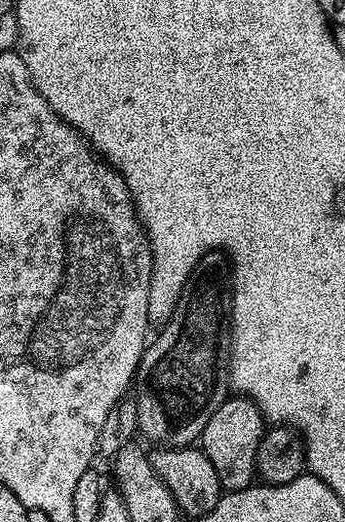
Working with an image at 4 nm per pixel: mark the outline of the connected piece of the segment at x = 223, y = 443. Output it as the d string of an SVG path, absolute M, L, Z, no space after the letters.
M240 395L230 396L215 411L215 415L207 419L207 427L203 427L199 438L199 447L207 459L211 459L211 467L215 467L215 475L219 475L222 490L246 489L254 484L259 443L266 432L267 422L255 402Z

